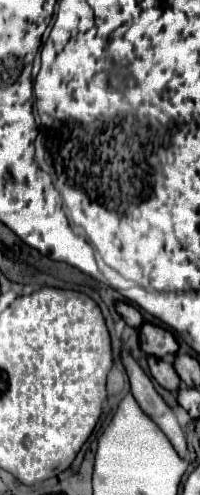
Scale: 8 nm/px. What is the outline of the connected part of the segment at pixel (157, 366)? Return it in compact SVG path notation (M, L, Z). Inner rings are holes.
M148 357L148 365L150 365L150 373L152 377L168 391L176 391L180 387L180 377L174 371L172 363L168 363L166 359L158 359L158 357Z

